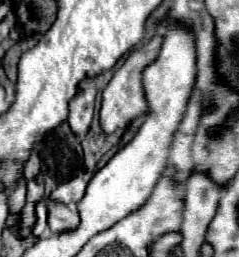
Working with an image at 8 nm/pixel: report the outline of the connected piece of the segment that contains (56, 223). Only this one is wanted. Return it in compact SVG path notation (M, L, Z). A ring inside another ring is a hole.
M59 201L47 203L47 225L51 233L63 233L69 229L75 229L79 223L79 213L71 211L67 205Z

